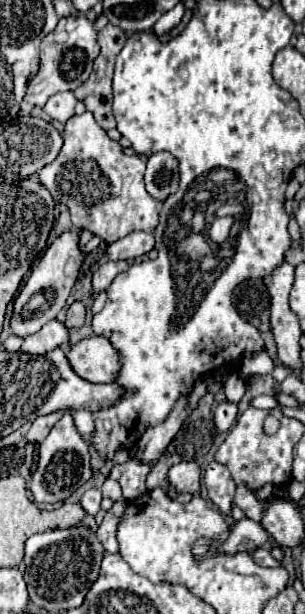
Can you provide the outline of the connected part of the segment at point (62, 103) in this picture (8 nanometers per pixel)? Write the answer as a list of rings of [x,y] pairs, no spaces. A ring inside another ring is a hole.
[[[63,92],[63,94],[55,94],[47,100],[47,104],[43,106],[43,110],[53,118],[53,120],[59,120],[59,122],[67,122],[73,114],[75,114],[75,104],[77,104],[77,98],[73,96],[73,92]]]

